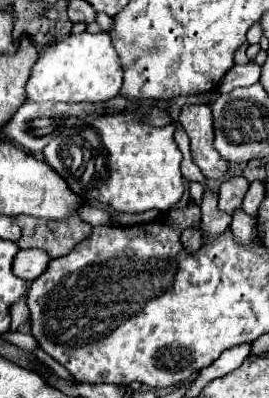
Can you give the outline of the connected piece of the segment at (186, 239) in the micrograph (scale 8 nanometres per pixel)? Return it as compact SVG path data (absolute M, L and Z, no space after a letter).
M188 228L188 230L182 232L182 242L184 242L186 250L194 252L194 250L198 250L203 244L202 234L196 228Z

